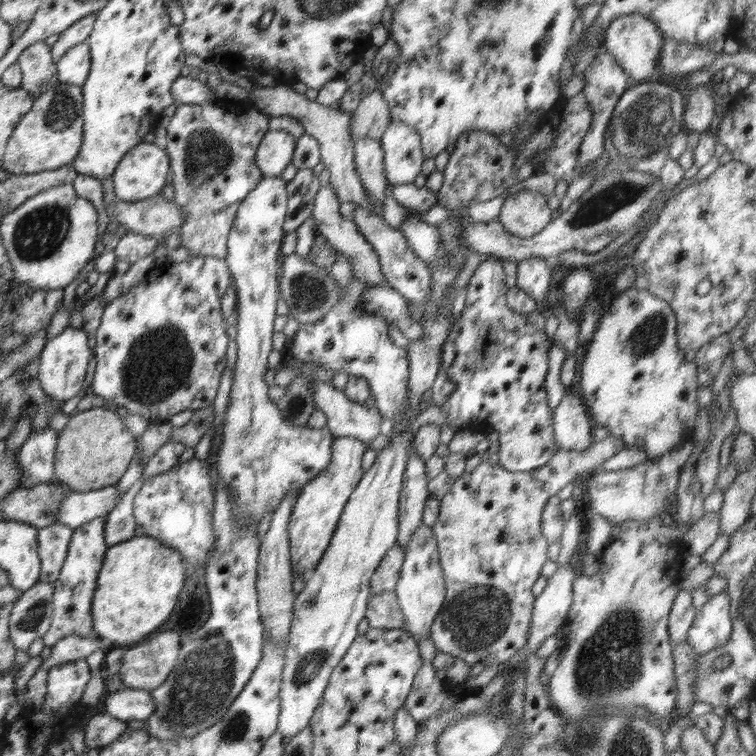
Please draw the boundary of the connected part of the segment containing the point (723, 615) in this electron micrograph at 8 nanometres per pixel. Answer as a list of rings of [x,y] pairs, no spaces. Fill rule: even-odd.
[[[724,592],[710,597],[704,606],[697,609],[687,632],[687,641],[700,655],[726,644],[731,638],[730,609],[729,596]]]

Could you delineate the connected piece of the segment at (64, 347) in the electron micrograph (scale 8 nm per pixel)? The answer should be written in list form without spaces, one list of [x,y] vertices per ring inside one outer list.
[[[69,325],[61,334],[47,340],[39,354],[37,380],[42,390],[50,397],[65,402],[70,398],[77,398],[76,396],[80,394],[88,372],[86,368],[92,356],[88,338],[82,329]]]

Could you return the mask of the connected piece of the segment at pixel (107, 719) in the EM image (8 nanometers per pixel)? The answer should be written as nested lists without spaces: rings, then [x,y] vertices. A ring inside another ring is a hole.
[[[98,710],[98,714],[90,714],[90,718],[82,722],[88,749],[105,747],[114,742],[127,728],[127,722],[112,718],[102,710]]]

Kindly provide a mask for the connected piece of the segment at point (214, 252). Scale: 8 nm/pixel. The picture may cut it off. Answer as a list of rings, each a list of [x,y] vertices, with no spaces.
[[[223,101],[210,104],[177,104],[166,133],[165,149],[170,157],[170,170],[174,186],[174,202],[186,211],[185,222],[179,228],[182,247],[190,250],[190,256],[212,256],[224,258],[227,253],[228,236],[242,200],[263,179],[261,170],[255,165],[255,154],[262,137],[269,131],[271,116],[259,110],[257,103],[246,101]]]

